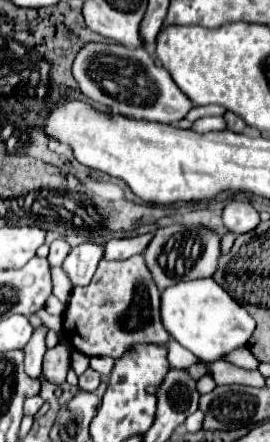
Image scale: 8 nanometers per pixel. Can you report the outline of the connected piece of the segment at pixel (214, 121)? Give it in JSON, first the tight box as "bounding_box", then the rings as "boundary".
{"bounding_box":[193,117,227,133],"boundary":[[[203,117],[193,123],[193,131],[197,133],[209,133],[209,131],[225,131],[227,123],[223,117]]]}

